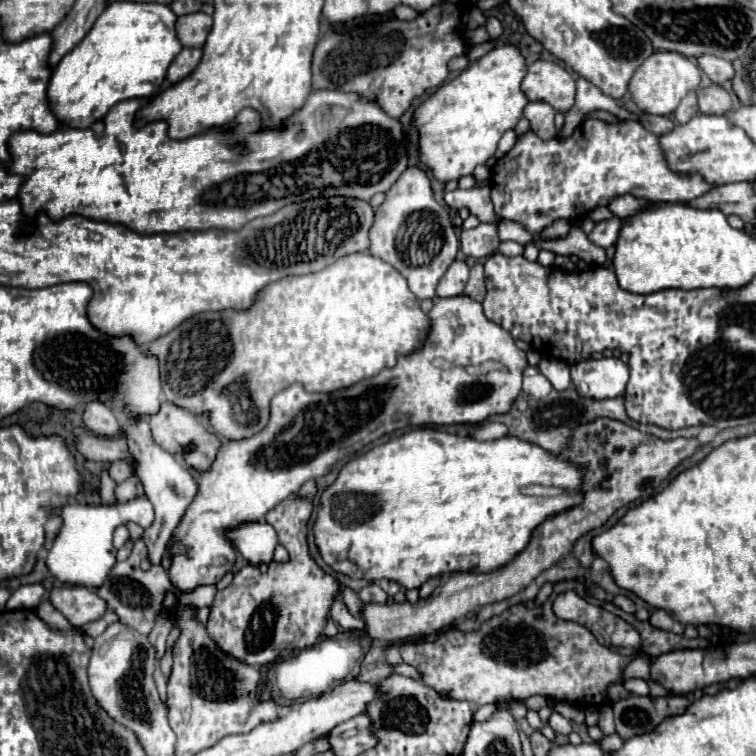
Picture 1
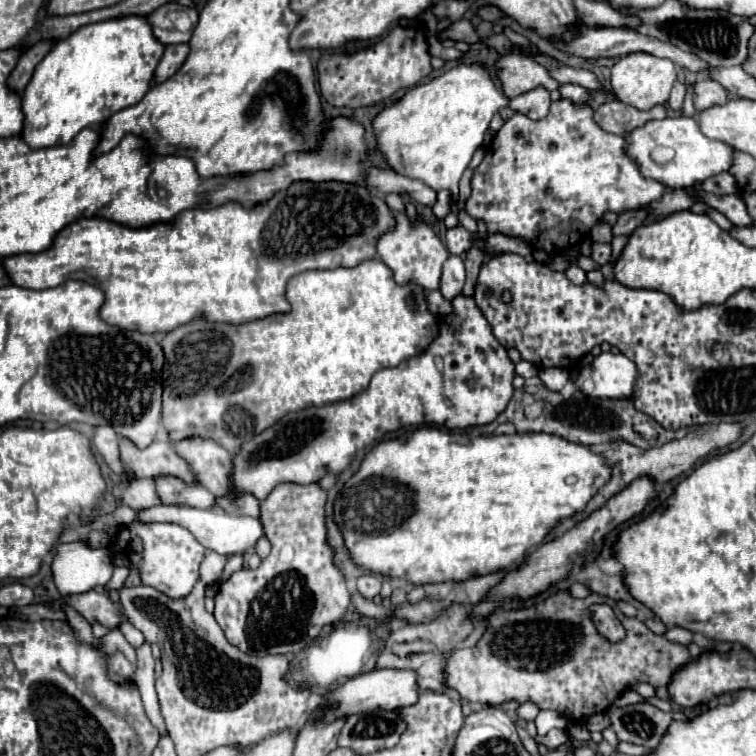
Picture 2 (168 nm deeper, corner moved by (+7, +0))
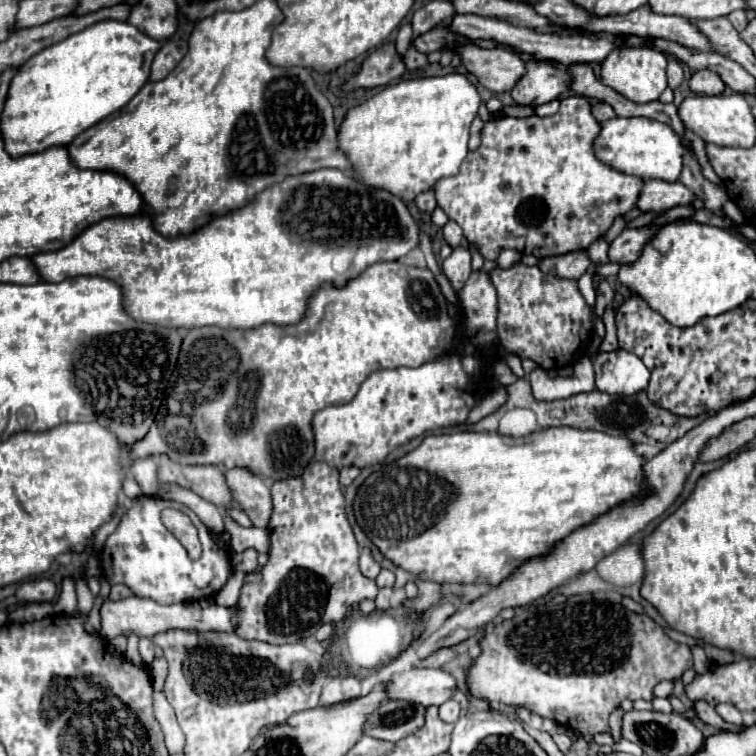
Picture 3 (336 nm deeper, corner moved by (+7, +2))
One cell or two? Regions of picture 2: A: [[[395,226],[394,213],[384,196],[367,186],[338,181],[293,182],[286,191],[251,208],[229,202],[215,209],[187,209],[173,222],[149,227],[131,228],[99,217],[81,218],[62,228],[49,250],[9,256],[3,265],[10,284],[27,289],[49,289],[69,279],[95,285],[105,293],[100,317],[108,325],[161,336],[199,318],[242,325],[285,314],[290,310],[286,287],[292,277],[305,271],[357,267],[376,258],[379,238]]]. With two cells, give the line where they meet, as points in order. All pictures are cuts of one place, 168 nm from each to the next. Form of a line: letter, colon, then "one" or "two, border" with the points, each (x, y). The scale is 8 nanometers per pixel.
A: one

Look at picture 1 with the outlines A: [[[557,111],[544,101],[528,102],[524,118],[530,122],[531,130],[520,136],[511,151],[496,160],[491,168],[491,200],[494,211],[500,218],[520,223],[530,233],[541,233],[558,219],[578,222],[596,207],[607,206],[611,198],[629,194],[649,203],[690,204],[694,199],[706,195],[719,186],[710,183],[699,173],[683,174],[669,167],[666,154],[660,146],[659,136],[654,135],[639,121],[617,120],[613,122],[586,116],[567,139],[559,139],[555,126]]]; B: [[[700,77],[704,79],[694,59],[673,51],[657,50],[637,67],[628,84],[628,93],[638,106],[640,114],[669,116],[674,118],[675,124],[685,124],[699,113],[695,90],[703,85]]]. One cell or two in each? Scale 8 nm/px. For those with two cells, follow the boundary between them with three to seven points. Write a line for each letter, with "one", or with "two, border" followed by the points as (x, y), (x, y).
A: two, border (531, 130), (543, 140), (557, 136)
B: two, border (694, 91), (690, 90), (679, 101), (673, 110), (672, 116)

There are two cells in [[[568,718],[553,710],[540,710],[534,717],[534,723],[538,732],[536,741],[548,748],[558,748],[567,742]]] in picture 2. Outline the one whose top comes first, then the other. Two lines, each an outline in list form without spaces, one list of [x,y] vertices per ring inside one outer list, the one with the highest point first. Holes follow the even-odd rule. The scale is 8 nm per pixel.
[[[540,710],[534,717],[534,723],[538,732],[538,736],[543,736],[553,728],[566,730],[568,727],[568,718],[553,710]]]
[[[559,728],[550,729],[547,734],[536,737],[538,744],[546,745],[548,748],[558,748],[567,742],[568,733]]]

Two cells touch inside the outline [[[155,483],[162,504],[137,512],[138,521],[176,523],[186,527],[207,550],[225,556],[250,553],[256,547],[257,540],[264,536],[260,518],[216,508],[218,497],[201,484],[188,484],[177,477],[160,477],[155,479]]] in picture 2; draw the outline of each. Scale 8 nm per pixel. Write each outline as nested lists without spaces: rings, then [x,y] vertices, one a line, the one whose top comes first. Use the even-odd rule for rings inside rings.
[[[177,477],[155,479],[158,497],[164,505],[188,506],[213,509],[217,506],[216,495],[205,490],[201,484],[188,484]]]
[[[156,505],[136,513],[141,522],[176,523],[189,529],[193,536],[207,550],[217,554],[231,556],[248,554],[256,547],[257,540],[264,536],[260,518],[249,517],[236,512],[226,512],[219,508],[198,509],[196,507],[173,505]]]

